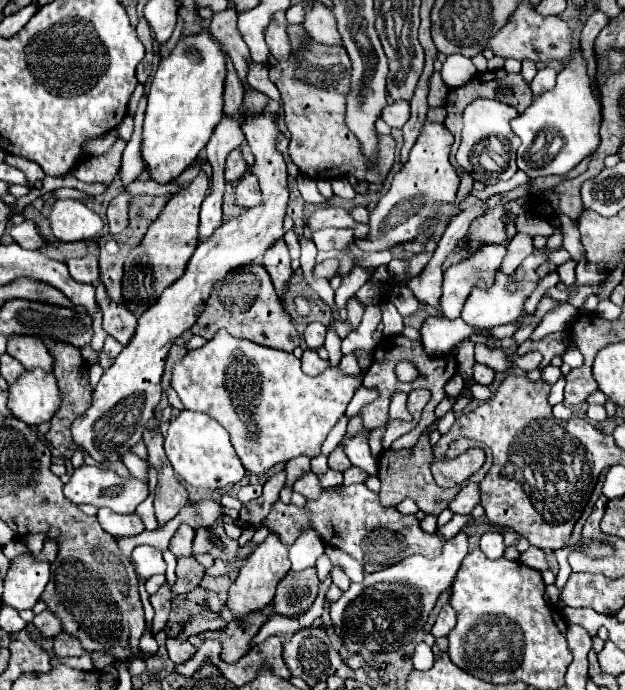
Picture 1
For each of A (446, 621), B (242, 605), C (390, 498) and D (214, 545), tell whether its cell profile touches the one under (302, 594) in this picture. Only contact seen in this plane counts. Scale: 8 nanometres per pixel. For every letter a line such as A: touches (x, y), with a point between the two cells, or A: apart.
A: apart
B: touches (278, 584)
C: apart
D: apart

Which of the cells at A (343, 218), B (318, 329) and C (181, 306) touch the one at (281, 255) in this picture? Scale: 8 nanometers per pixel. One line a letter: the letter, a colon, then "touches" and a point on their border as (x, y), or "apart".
A: apart
B: apart
C: touches (269, 247)

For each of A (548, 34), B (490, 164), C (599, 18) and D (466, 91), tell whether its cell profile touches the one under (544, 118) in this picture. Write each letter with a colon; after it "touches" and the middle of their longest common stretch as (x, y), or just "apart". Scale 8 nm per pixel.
A: touches (570, 56)
B: touches (518, 137)
C: touches (586, 63)
D: touches (527, 107)

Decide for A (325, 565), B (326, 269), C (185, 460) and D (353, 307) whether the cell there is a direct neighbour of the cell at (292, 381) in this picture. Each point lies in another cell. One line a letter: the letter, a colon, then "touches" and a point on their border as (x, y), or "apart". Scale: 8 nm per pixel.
A: apart
B: apart
C: touches (224, 429)
D: apart

